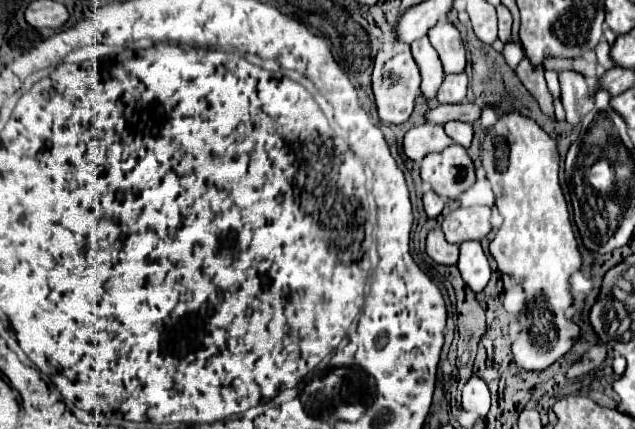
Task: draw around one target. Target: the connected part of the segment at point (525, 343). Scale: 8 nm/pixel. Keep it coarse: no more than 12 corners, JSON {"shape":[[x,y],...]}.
{"shape":[[512,111],[480,153],[504,217],[490,241],[526,291],[514,361],[544,371],[580,251],[556,143]]}

